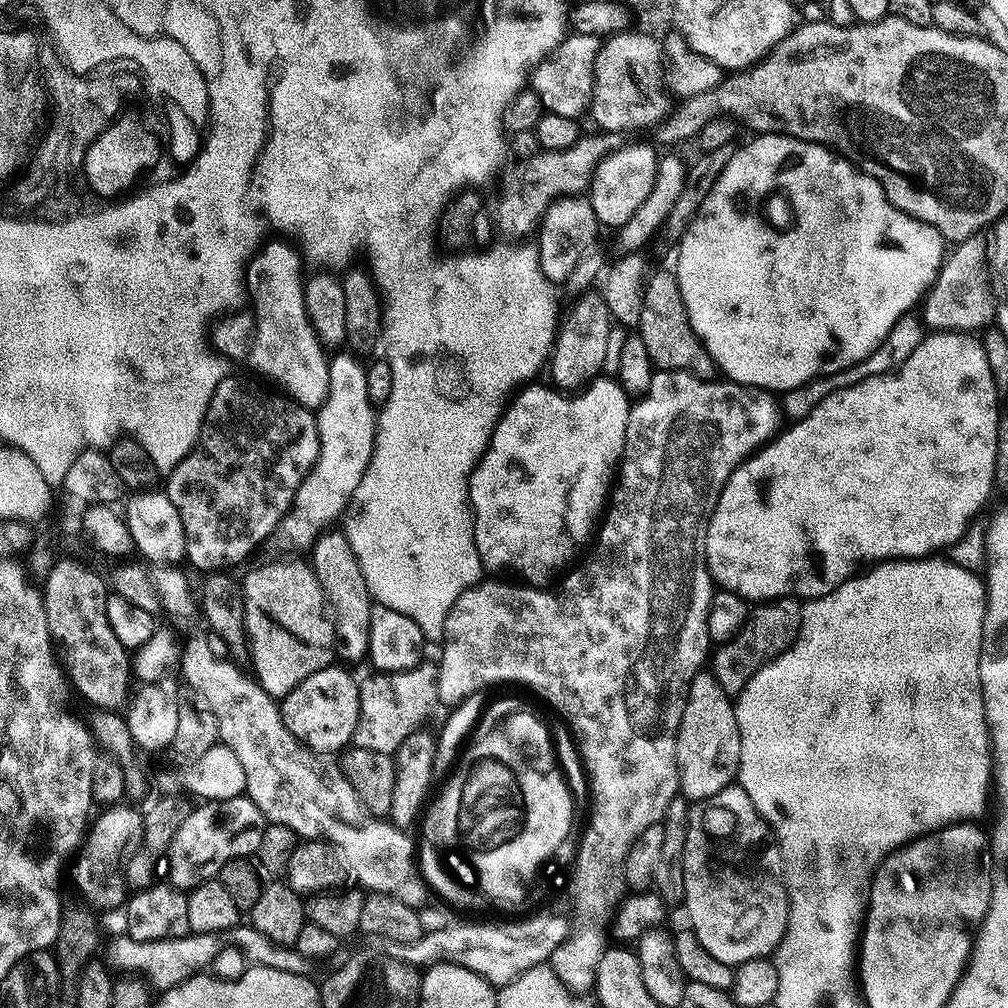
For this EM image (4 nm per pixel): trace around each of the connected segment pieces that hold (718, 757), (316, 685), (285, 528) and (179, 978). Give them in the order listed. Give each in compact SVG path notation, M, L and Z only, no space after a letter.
M701 669L691 679L675 740L675 760L679 770L680 792L690 802L713 797L739 775L741 735L738 734L735 703L722 690L715 673Z
M333 666L318 670L318 674L310 674L290 694L286 694L279 701L282 722L286 722L286 730L294 734L302 744L321 754L339 754L352 744L352 735L360 721L360 686L357 677L352 677L344 668Z
M348 350L337 351L328 361L330 386L322 406L315 413L320 443L318 458L302 486L298 486L291 508L280 519L280 526L274 533L277 546L289 548L292 551L289 553L307 553L310 546L335 525L332 523L343 517L354 490L358 490L358 482L362 482L362 474L372 457L372 443L376 441L378 415L368 400L365 369Z
M241 922L231 928L228 933L222 932L192 932L182 938L173 940L159 940L158 942L134 942L124 934L121 940L108 952L107 963L117 964L122 973L135 974L143 978L153 989L163 990L165 988L176 988L190 977L203 973L207 964L216 960L216 955L224 948L224 940L229 940L234 947L240 948L242 955L248 959L247 963L262 968L273 968L274 970L286 970L290 974L308 976L310 962L297 952L295 947L284 947L271 941L264 933L252 927L251 923Z

